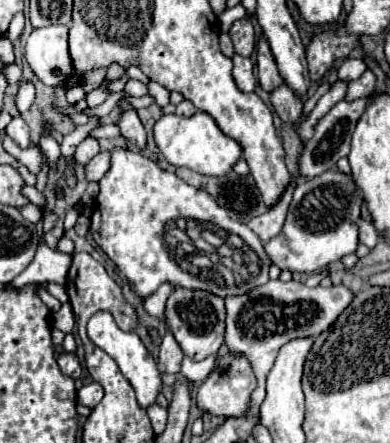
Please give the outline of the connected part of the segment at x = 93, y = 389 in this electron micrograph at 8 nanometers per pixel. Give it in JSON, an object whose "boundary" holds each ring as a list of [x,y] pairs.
{"boundary":[[[92,382],[82,390],[78,390],[78,402],[88,408],[94,408],[102,400],[102,396],[104,396],[104,388],[98,382]]]}

